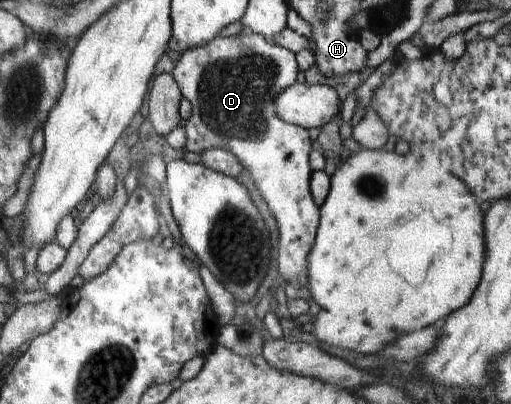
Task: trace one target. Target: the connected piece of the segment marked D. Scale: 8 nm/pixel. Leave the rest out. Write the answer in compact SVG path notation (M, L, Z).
M246 31L240 35L223 38L218 35L205 46L183 48L182 57L177 63L169 66L171 76L175 79L178 89L185 97L193 112L183 127L186 134L185 149L187 152L201 154L213 148L225 149L249 172L253 183L267 209L275 218L279 231L279 262L280 283L303 287L308 285L307 255L316 239L320 221L320 209L314 203L310 184L312 170L309 164L313 141L309 131L300 126L287 124L276 115L274 101L286 88L294 85L299 75L296 55L289 49L276 45L263 35Z

